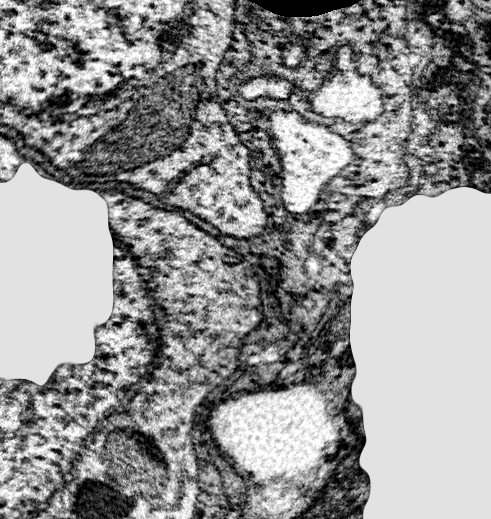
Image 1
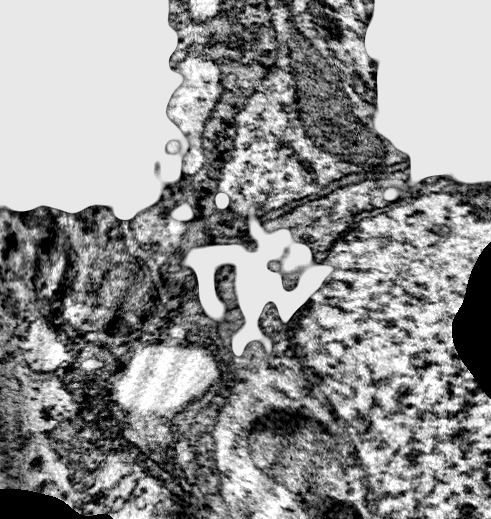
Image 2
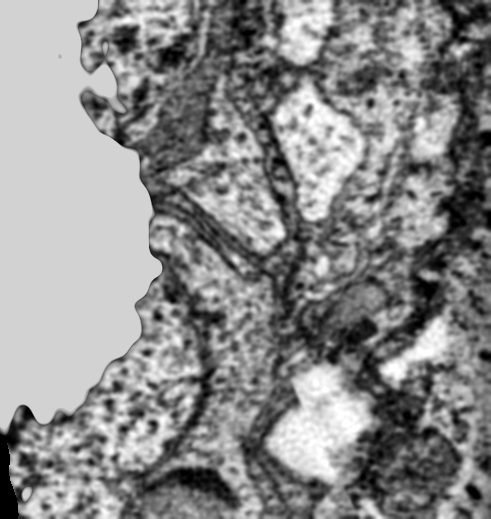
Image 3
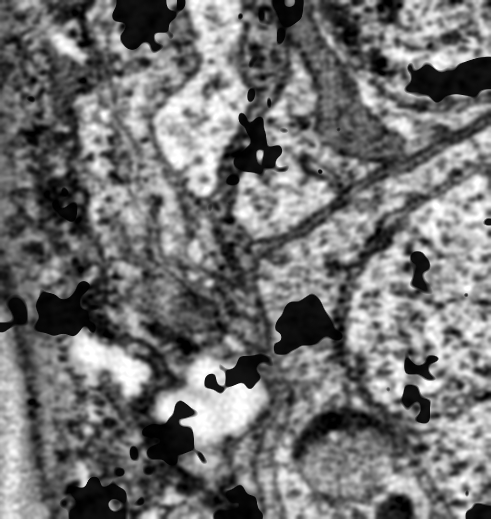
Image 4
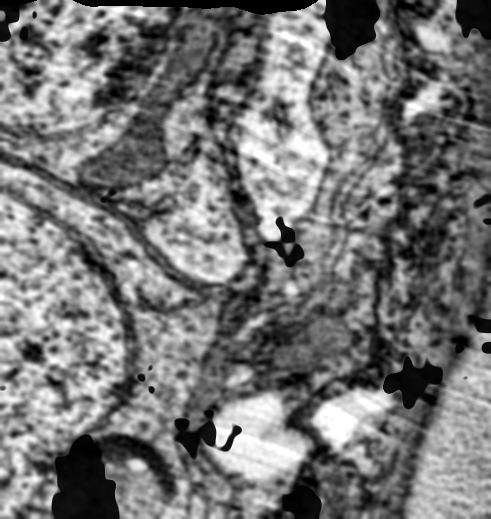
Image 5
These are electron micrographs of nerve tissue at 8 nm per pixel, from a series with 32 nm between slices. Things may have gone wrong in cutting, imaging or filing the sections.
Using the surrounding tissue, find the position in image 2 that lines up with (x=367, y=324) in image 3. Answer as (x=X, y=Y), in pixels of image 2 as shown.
(x=116, y=321)

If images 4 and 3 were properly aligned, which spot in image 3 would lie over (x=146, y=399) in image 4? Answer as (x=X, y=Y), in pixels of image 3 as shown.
(x=382, y=402)

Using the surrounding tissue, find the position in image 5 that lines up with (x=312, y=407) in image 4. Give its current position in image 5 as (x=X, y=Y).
(x=157, y=440)

